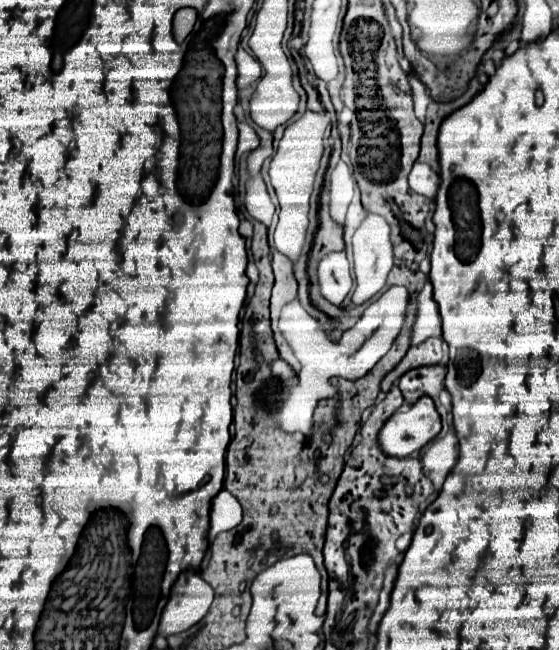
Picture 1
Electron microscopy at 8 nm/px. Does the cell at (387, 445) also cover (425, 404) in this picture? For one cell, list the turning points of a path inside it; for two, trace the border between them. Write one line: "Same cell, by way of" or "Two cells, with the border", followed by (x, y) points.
Same cell, by way of (405, 425)

